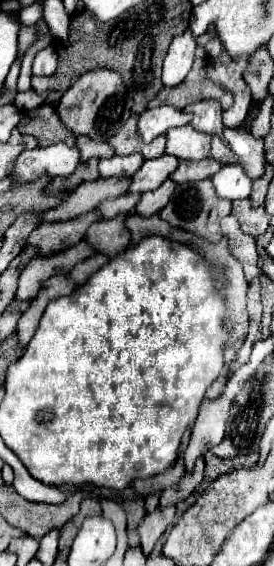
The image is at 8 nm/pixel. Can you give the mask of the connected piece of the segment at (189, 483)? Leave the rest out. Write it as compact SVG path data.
M198 458L198 462L194 464L194 470L190 474L190 478L180 478L180 482L168 490L164 490L160 494L160 508L168 508L168 506L176 506L178 502L186 500L202 482L202 474L204 474L204 460Z

